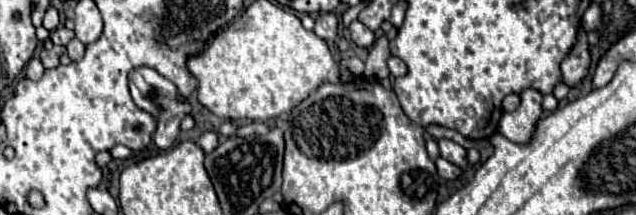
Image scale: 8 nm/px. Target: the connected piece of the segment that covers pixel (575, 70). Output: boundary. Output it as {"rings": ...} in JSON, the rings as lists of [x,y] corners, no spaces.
{"rings":[[[580,30],[578,40],[574,44],[574,48],[570,50],[568,58],[562,62],[562,76],[564,76],[564,84],[568,84],[570,88],[574,88],[576,84],[580,84],[590,68],[590,52],[588,52],[588,40],[586,40],[586,32]]]}

